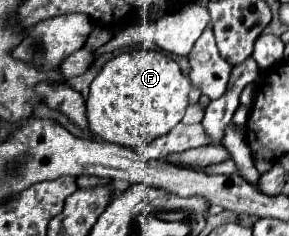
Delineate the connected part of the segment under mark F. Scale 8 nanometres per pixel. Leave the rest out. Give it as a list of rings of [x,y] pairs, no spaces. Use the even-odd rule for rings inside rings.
[[[126,51],[110,59],[90,85],[86,101],[88,127],[102,141],[128,149],[148,145],[182,121],[188,107],[190,79],[162,51]]]

